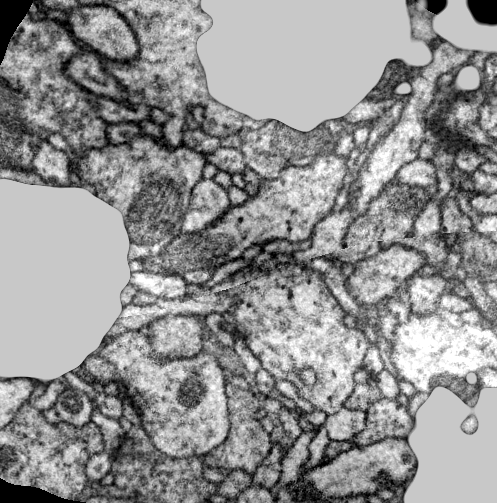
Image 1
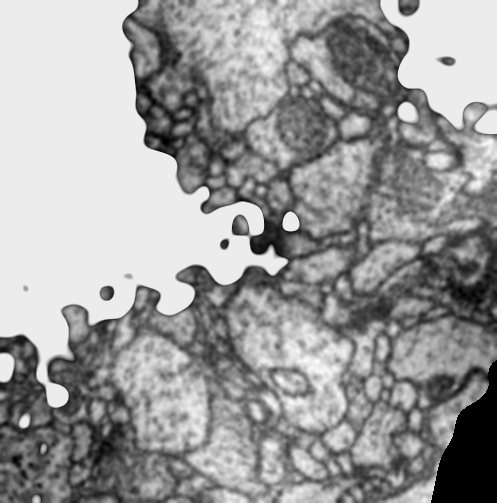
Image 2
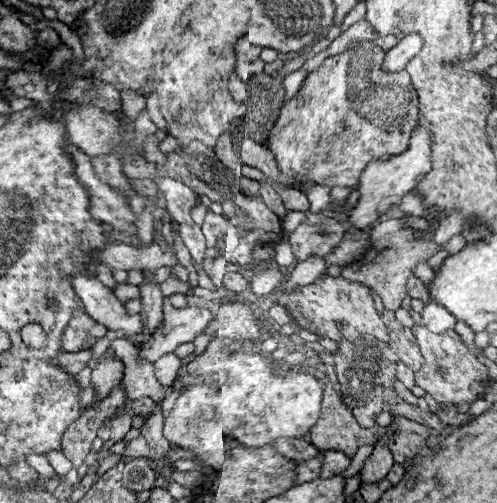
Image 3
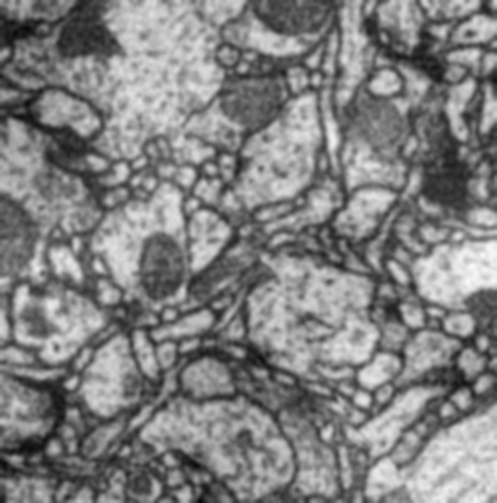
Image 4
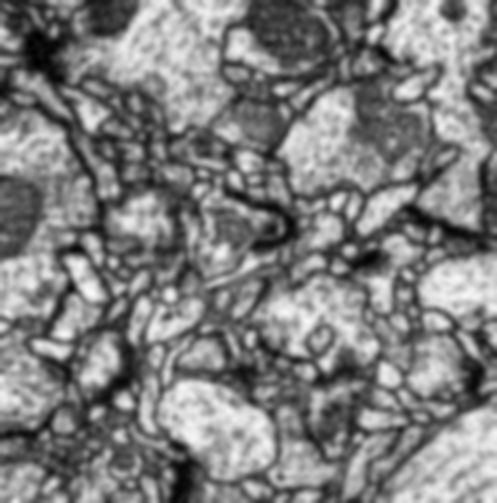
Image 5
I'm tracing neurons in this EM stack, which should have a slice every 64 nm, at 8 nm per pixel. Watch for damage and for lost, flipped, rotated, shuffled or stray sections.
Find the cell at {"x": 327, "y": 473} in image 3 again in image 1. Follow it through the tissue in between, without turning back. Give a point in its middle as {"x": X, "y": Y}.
{"x": 257, "y": 498}

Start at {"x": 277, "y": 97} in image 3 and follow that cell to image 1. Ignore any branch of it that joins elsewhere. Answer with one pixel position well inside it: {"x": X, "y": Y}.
{"x": 293, "y": 140}

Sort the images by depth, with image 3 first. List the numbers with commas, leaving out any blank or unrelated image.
3, 5, 2, 4, 1

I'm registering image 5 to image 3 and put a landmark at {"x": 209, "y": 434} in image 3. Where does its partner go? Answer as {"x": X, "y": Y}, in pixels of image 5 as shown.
{"x": 195, "y": 427}

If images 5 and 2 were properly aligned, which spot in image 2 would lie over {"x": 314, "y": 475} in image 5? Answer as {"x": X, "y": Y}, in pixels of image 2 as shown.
{"x": 242, "y": 481}

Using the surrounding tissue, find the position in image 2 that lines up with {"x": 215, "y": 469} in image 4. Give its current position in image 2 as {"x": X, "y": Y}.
{"x": 131, "y": 410}

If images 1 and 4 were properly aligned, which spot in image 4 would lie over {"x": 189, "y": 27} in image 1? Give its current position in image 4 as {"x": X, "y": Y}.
{"x": 129, "y": 74}

